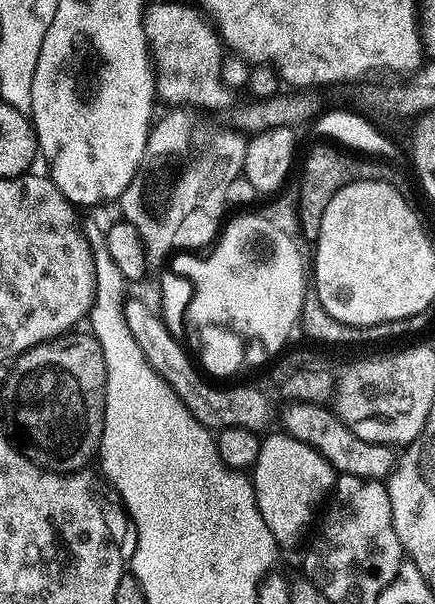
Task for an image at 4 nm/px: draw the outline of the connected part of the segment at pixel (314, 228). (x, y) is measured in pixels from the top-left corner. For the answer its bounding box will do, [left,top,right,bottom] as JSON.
[296,141,395,241]

